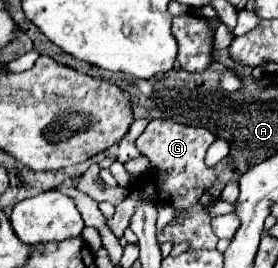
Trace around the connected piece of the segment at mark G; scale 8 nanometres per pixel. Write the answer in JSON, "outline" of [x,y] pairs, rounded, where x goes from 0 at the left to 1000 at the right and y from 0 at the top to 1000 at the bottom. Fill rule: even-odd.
{"outline":[[[547,448],[489,522],[489,545],[504,552],[504,567],[518,582],[532,582],[547,634],[540,634],[532,657],[496,672],[468,701],[460,739],[439,761],[417,769],[417,799],[388,821],[396,858],[432,888],[446,873],[446,858],[468,843],[468,806],[482,799],[489,754],[504,739],[540,739],[540,746],[568,739],[568,746],[604,746],[633,776],[633,799],[647,784],[676,791],[676,806],[655,836],[640,836],[633,813],[626,813],[590,851],[590,866],[568,866],[576,910],[612,896],[626,910],[633,903],[676,903],[683,925],[770,933],[777,910],[784,910],[784,881],[755,858],[755,806],[748,806],[748,791],[734,791],[734,776],[791,739],[791,716],[813,694],[813,679],[856,672],[856,649],[820,619],[813,597],[784,604],[763,627],[741,619],[734,575],[770,522],[777,522],[777,507],[734,470],[669,470],[669,463],[640,463],[640,455],[619,455],[619,448]],[[576,634],[597,634],[590,679],[547,679],[547,642],[576,642]]]}

